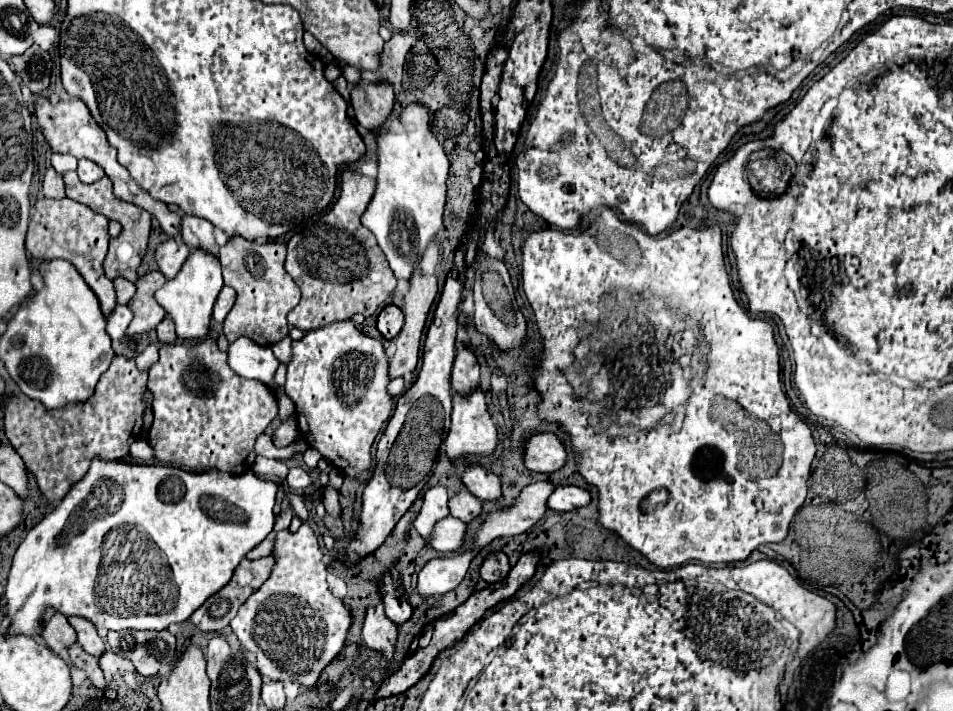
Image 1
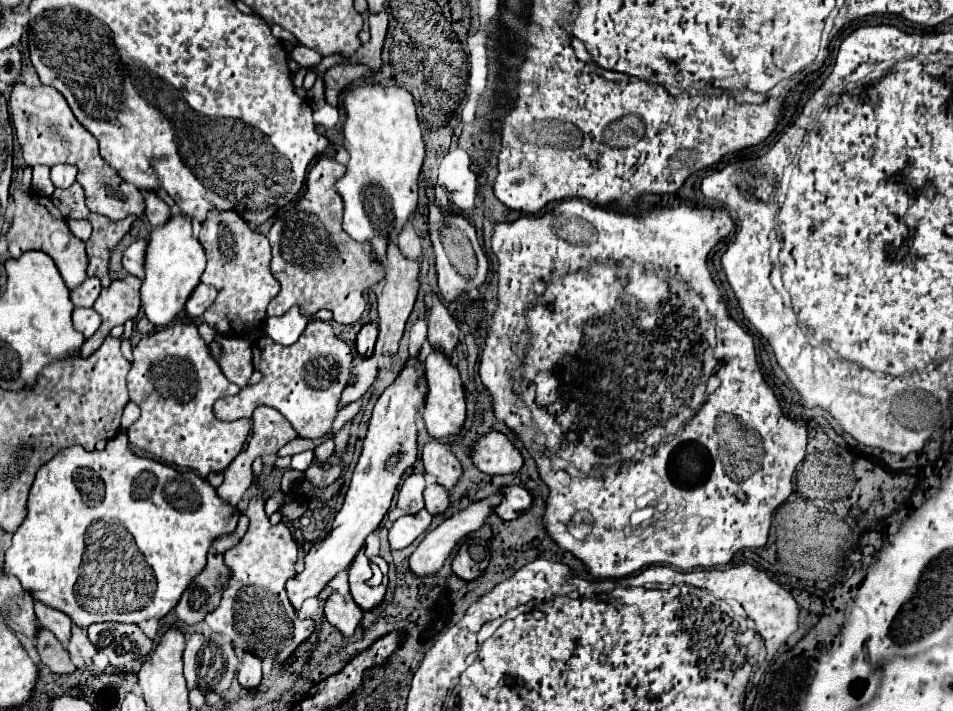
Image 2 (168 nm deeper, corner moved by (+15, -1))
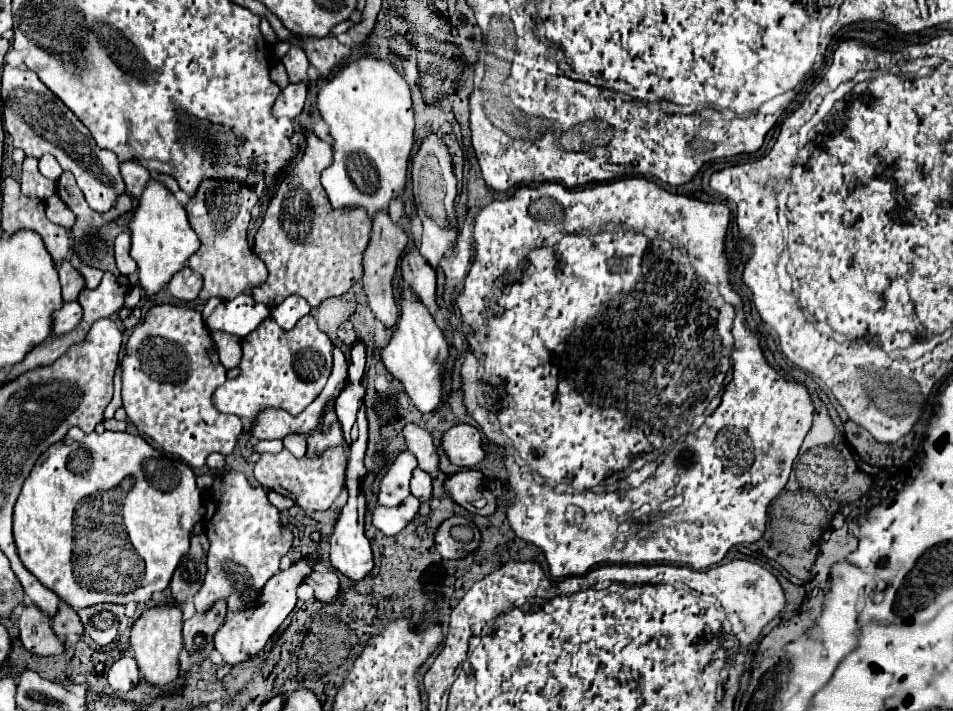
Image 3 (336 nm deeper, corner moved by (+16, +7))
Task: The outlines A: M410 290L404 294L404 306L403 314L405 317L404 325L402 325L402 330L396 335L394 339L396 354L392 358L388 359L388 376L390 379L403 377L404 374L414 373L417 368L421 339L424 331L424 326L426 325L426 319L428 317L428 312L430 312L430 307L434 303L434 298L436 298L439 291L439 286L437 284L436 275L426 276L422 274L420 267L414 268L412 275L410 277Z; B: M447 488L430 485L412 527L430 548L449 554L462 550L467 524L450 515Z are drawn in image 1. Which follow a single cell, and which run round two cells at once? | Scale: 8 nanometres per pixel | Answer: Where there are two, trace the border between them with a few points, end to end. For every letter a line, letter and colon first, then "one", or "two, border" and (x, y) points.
A: one
B: two, border (449, 515), (446, 514), (432, 527), (427, 539)

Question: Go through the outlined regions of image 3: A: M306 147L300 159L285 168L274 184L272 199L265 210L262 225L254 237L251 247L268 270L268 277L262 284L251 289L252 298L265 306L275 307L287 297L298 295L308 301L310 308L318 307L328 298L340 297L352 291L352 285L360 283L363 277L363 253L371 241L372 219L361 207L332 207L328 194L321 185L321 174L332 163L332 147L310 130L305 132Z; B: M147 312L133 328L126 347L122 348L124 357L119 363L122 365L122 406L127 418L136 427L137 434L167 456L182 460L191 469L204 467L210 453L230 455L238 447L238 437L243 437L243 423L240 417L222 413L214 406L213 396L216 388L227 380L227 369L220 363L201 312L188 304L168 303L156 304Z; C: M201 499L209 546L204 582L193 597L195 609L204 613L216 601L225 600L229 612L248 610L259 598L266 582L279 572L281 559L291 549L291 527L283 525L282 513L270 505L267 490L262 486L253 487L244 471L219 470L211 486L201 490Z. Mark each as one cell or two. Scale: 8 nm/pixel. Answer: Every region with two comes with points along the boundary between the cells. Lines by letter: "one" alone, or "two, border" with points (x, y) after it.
A: one
B: one
C: one

